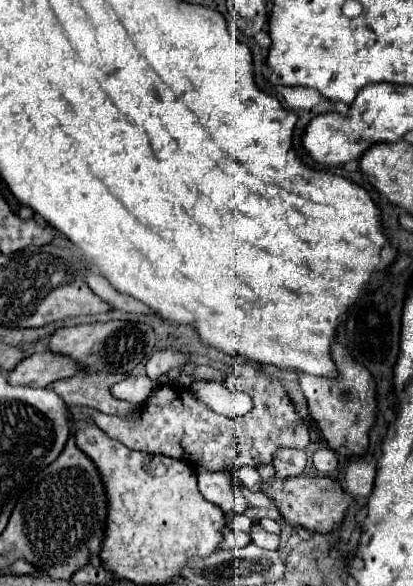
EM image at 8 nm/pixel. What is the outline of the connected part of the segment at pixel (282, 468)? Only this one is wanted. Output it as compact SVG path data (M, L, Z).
M280 449L280 453L276 453L274 469L276 469L276 477L280 481L290 479L290 477L300 477L304 467L306 467L306 453L304 451Z

